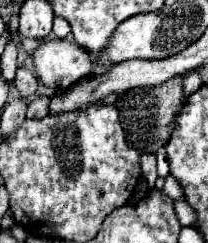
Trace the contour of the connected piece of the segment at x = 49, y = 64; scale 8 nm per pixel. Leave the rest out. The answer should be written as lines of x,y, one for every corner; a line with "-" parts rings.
58,38
42,42
34,50
32,62
42,84
56,90
70,88
78,80
90,76
94,68
94,62
84,48
80,48
76,42

